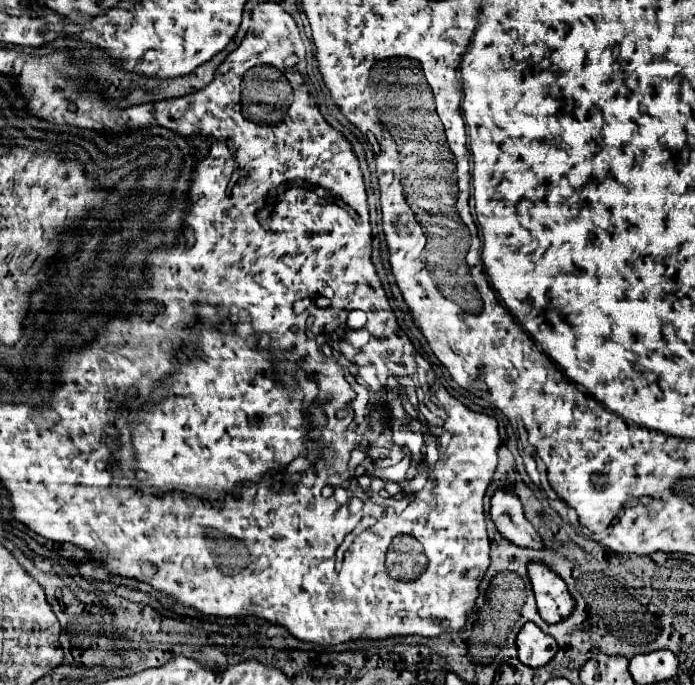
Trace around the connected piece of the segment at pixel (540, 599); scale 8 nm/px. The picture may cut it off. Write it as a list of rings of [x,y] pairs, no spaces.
[[[546,563],[528,565],[528,577],[538,613],[546,623],[558,623],[572,613],[574,601],[566,589],[566,583]]]

